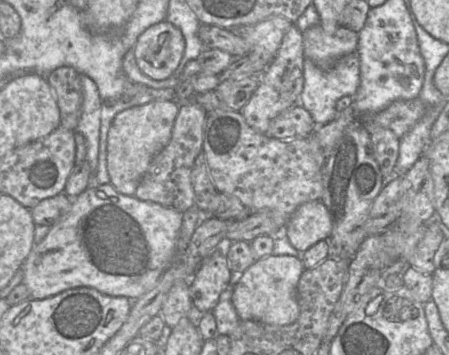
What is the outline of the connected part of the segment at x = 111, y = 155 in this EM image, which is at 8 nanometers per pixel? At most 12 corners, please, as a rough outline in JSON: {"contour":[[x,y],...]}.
{"contour":[[153,100],[115,116],[107,172],[135,197],[171,139],[177,101]]}

